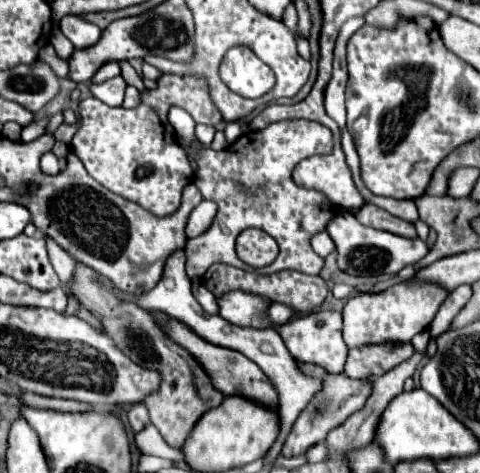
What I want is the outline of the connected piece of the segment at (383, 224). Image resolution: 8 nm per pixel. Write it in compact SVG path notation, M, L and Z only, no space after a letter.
M366 204L362 210L362 224L376 228L376 230L386 230L386 232L394 232L406 238L414 238L416 236L416 228L412 222L406 222L402 218L396 218L392 214L388 214L384 208L378 208L374 204Z

